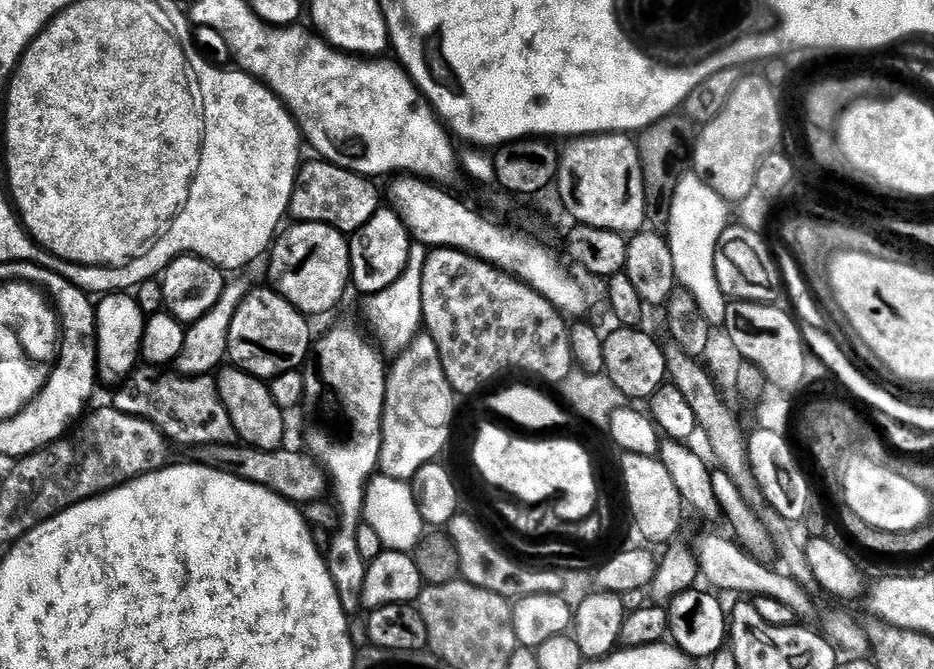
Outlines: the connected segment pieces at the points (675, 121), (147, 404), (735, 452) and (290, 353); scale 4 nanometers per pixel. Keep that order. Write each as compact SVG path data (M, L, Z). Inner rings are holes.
M673 114L654 122L639 133L635 141L640 155L642 182L647 189L645 194L645 225L653 233L663 233L668 227L668 206L676 181L682 175L680 167L689 163L694 147L694 124L680 114Z
M140 366L113 392L116 393L110 400L111 407L158 426L173 445L185 444L199 450L207 444L230 444L237 439L231 416L211 375L182 376L164 366Z
M671 350L665 355L668 362L668 375L671 383L675 385L688 402L696 422L699 433L704 434L706 444L720 464L722 473L729 485L736 491L736 495L745 505L754 512L765 507L766 501L759 488L757 478L754 476L749 464L747 435L743 432L737 418L729 406L722 400L714 383L713 375L699 362L699 364L686 353L680 350Z
M271 286L253 287L230 322L227 359L231 367L268 382L273 377L303 369L313 347L309 317L286 302Z

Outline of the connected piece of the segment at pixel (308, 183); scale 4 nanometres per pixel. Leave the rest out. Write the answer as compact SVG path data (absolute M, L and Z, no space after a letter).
M312 158L296 175L294 194L288 207L291 219L301 224L325 224L345 234L356 232L366 226L366 222L370 222L382 206L382 200L372 184L375 183L369 177L334 166L327 160Z

